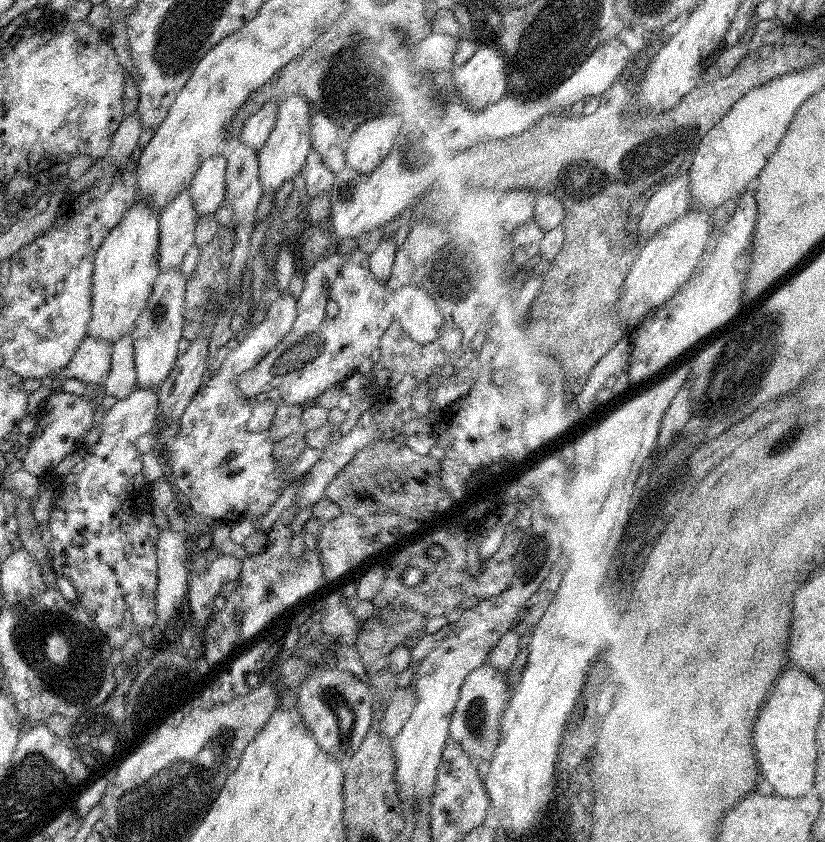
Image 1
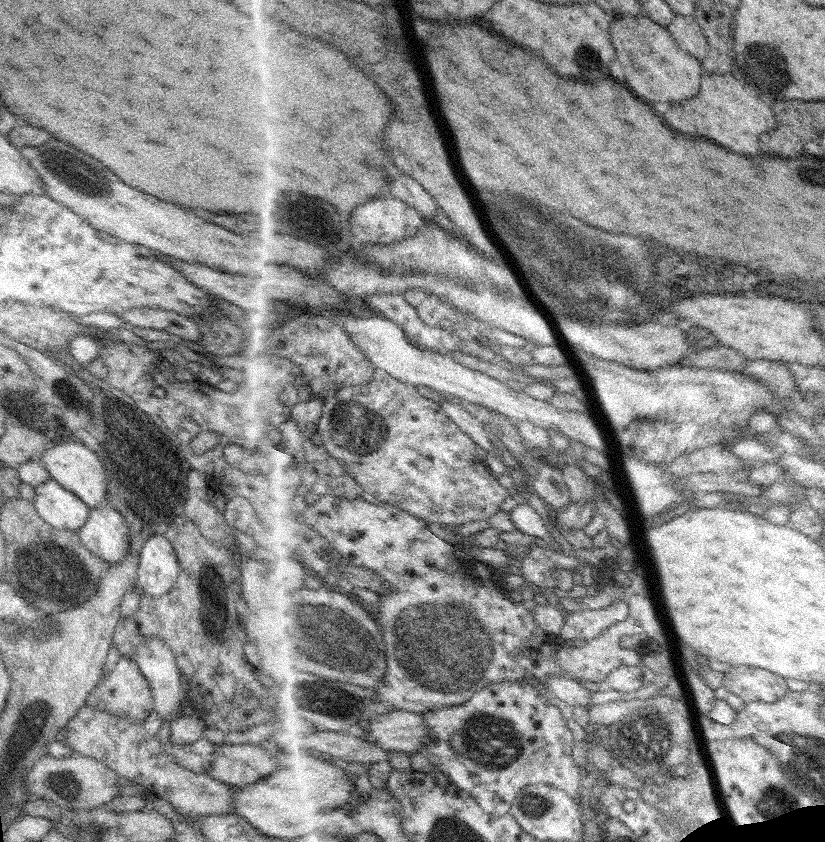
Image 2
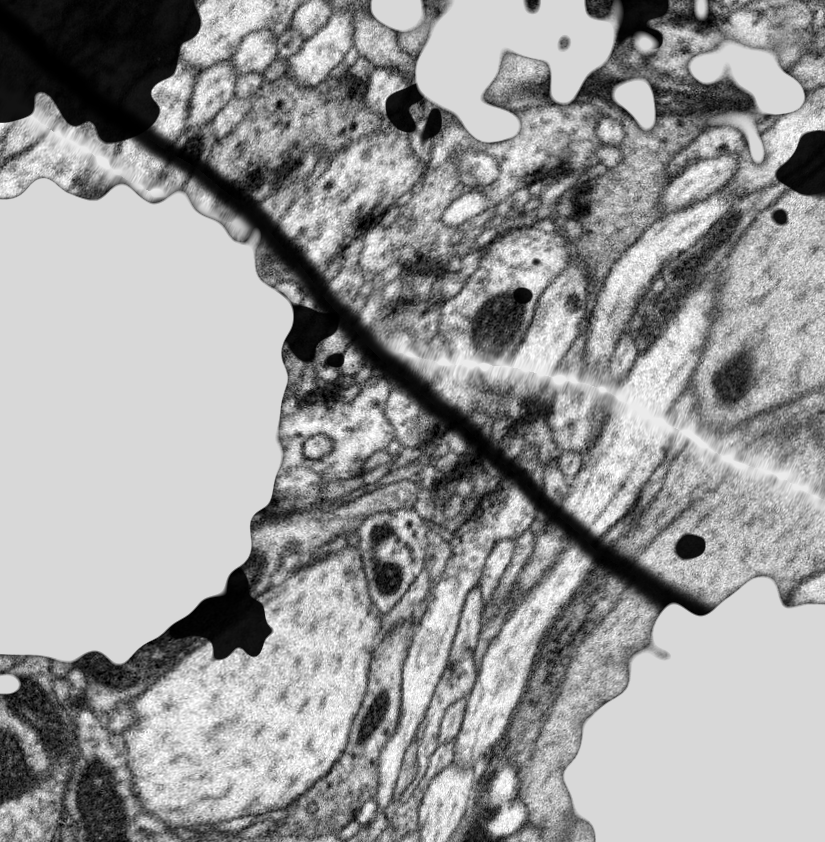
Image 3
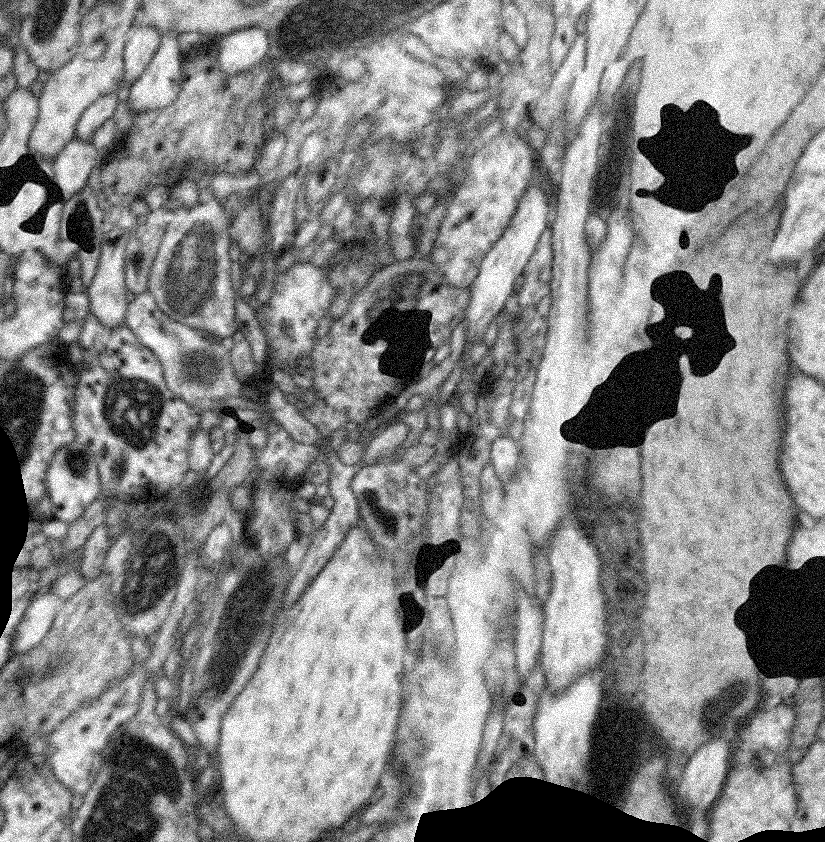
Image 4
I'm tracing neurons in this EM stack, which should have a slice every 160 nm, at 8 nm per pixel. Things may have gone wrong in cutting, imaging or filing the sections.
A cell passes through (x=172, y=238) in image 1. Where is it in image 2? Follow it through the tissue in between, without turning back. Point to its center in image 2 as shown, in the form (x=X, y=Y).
(x=239, y=766)

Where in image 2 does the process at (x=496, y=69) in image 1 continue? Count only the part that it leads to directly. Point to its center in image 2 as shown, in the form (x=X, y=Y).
(x=76, y=467)

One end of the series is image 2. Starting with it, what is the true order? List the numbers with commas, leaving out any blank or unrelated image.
2, 4, 3, 1

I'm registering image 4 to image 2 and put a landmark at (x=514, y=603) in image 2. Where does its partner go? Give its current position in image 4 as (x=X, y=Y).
(x=266, y=421)

